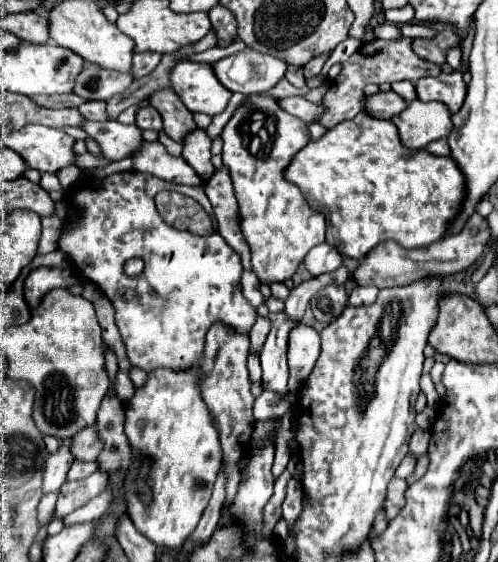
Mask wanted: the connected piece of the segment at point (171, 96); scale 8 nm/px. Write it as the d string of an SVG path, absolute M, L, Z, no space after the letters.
M173 89L157 91L149 97L149 101L161 113L163 131L173 141L183 143L185 135L189 135L189 131L197 129L197 125L193 121L193 113L189 109L185 109L185 105L181 103L181 99L177 99L177 93Z

